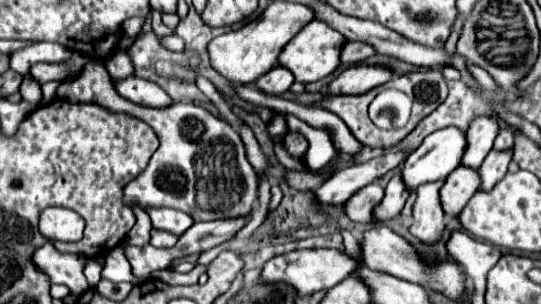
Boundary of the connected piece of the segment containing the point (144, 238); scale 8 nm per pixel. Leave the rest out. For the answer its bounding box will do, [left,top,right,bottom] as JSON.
[127,208,151,246]

